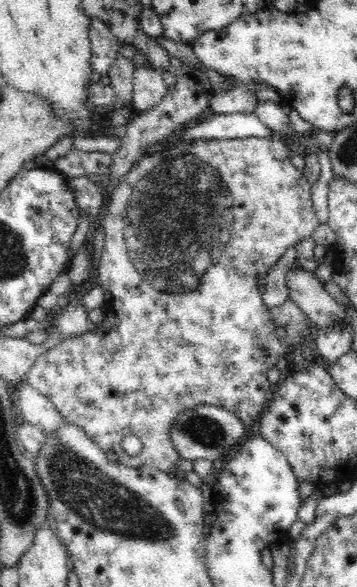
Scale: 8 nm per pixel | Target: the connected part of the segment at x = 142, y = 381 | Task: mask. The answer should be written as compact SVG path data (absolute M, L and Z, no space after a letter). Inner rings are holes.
M245 137L243 139L196 139L191 140L190 142L177 142L176 145L168 145L161 151L156 151L152 154L147 154L143 156L142 159L139 159L137 163L133 166L131 171L128 171L123 177L120 177L117 181L117 185L113 194L110 197L107 197L107 203L105 205L105 210L101 217L102 227L104 227L105 231L105 244L101 250L100 262L98 265L98 275L95 283L101 285L104 291L109 291L111 293L111 299L108 303L106 303L106 311L105 317L99 323L95 329L89 332L85 332L84 335L77 335L77 337L71 337L71 339L65 339L65 341L59 341L55 347L51 347L49 351L45 351L45 353L39 355L37 359L35 359L35 363L31 369L29 369L26 377L26 381L29 386L35 389L40 395L47 397L54 404L55 410L59 411L59 414L67 419L72 425L79 427L91 440L94 441L95 444L98 444L105 452L109 452L110 450L117 454L119 464L126 464L129 467L137 468L145 466L149 469L163 471L167 473L171 477L184 477L183 474L177 473L176 466L181 461L181 456L177 452L175 446L171 442L171 425L175 423L175 420L183 413L183 411L187 411L187 409L193 409L193 407L197 407L199 405L211 405L217 406L225 409L226 411L231 411L244 425L248 425L251 428L254 428L258 419L260 418L261 411L265 410L265 403L267 403L267 399L269 399L269 388L271 387L271 383L267 380L267 371L275 366L277 360L281 357L286 357L289 353L289 348L287 348L280 337L277 335L277 330L275 324L272 322L270 309L264 304L262 300L262 295L259 293L259 289L257 288L257 281L260 278L265 278L266 273L271 269L273 265L280 259L280 257L285 253L285 250L289 246L295 245L298 241L303 239L311 238L313 235L313 231L315 228L319 226L319 220L316 214L316 209L313 205L312 199L312 185L309 184L307 178L302 175L302 172L293 166L291 162L291 157L295 154L297 150L287 145L283 140L279 138L269 138L269 137ZM129 435L134 435L141 440L142 447L141 452L135 457L131 457L131 455L127 455L121 447L121 443L125 437Z

